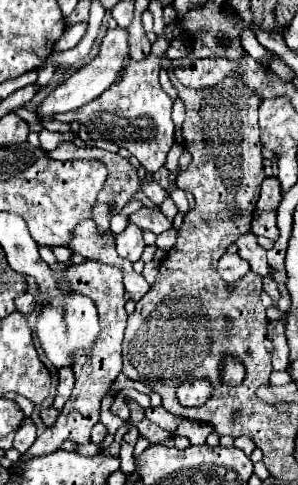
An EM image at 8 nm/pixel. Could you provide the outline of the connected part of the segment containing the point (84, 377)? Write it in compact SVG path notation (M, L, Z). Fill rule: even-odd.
M86 261L74 267L68 267L64 271L64 281L68 285L70 291L78 291L84 293L88 297L94 299L96 307L98 307L98 317L100 317L100 335L96 339L96 345L90 353L78 351L74 355L74 373L76 373L76 385L74 391L68 399L68 403L64 405L64 409L60 411L58 421L48 427L30 447L30 451L26 451L26 455L22 455L22 459L18 463L24 463L26 459L34 459L34 457L42 457L42 455L50 455L58 449L62 449L64 441L76 441L76 443L88 443L90 441L90 429L98 423L100 417L100 401L104 397L104 393L108 391L110 383L118 377L118 373L122 371L122 335L126 329L126 309L124 309L124 285L122 285L122 271L118 267L112 265L104 265L98 261Z

